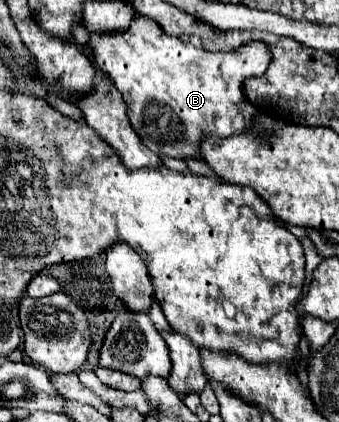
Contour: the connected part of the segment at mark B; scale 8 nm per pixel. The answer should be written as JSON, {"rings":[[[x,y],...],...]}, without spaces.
{"rings":[[[134,16],[130,26],[126,30],[114,30],[110,34],[90,34],[90,30],[86,30],[84,24],[78,24],[74,26],[74,42],[80,46],[80,48],[88,48],[90,50],[90,56],[94,58],[96,66],[108,74],[108,78],[114,82],[114,86],[120,90],[126,106],[128,106],[128,118],[130,118],[130,124],[132,128],[136,130],[136,134],[140,136],[140,140],[154,152],[154,154],[166,154],[166,156],[172,156],[172,158],[200,158],[200,142],[202,138],[206,136],[220,136],[220,138],[226,138],[226,136],[232,136],[232,126],[245,126],[250,128],[252,126],[252,116],[256,112],[256,108],[246,102],[246,96],[242,92],[242,84],[244,84],[244,78],[250,78],[254,76],[254,68],[266,68],[270,64],[270,48],[254,38],[254,40],[248,40],[244,42],[240,48],[232,50],[232,52],[204,52],[200,48],[194,48],[190,42],[182,42],[180,38],[174,38],[174,36],[168,36],[154,20],[146,18],[146,16]]]}

